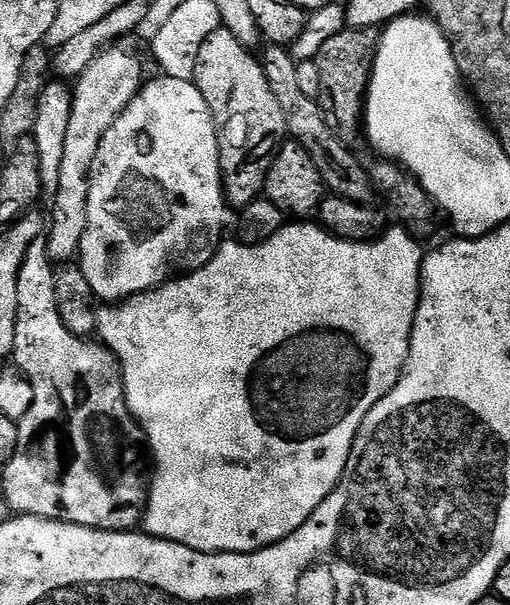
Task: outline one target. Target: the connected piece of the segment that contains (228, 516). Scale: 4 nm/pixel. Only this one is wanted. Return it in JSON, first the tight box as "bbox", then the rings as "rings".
{"bbox":[97,223,425,553],"rings":[[[311,223],[291,224],[295,225],[284,224],[267,242],[263,242],[260,245],[243,245],[238,239],[224,240],[223,244],[219,246],[219,250],[213,255],[213,259],[209,263],[205,263],[205,267],[201,267],[195,273],[176,276],[168,281],[166,285],[159,286],[158,289],[150,289],[148,293],[139,293],[136,297],[128,297],[122,303],[111,303],[106,307],[100,308],[99,328],[97,330],[98,340],[106,345],[111,350],[112,355],[119,361],[119,370],[123,373],[123,386],[127,396],[127,405],[131,408],[131,416],[139,422],[139,426],[143,429],[150,456],[151,453],[155,456],[155,469],[153,465],[153,476],[150,478],[147,490],[147,504],[141,517],[142,528],[151,537],[160,537],[166,541],[181,543],[193,551],[201,551],[202,553],[256,553],[258,549],[264,549],[289,535],[293,535],[293,531],[300,529],[311,518],[313,511],[317,511],[317,507],[321,507],[323,500],[337,488],[339,481],[343,478],[351,448],[357,439],[357,431],[361,427],[365,415],[369,415],[369,411],[373,411],[375,404],[398,383],[399,377],[403,374],[403,365],[409,355],[411,332],[413,331],[413,323],[419,306],[421,267],[425,256],[425,249],[419,246],[422,244],[406,228],[403,228],[404,230],[394,229],[394,227],[388,228],[383,236],[376,237],[373,241],[344,241],[342,237],[328,233],[326,229],[315,223],[312,223],[312,225],[307,225]]]}

